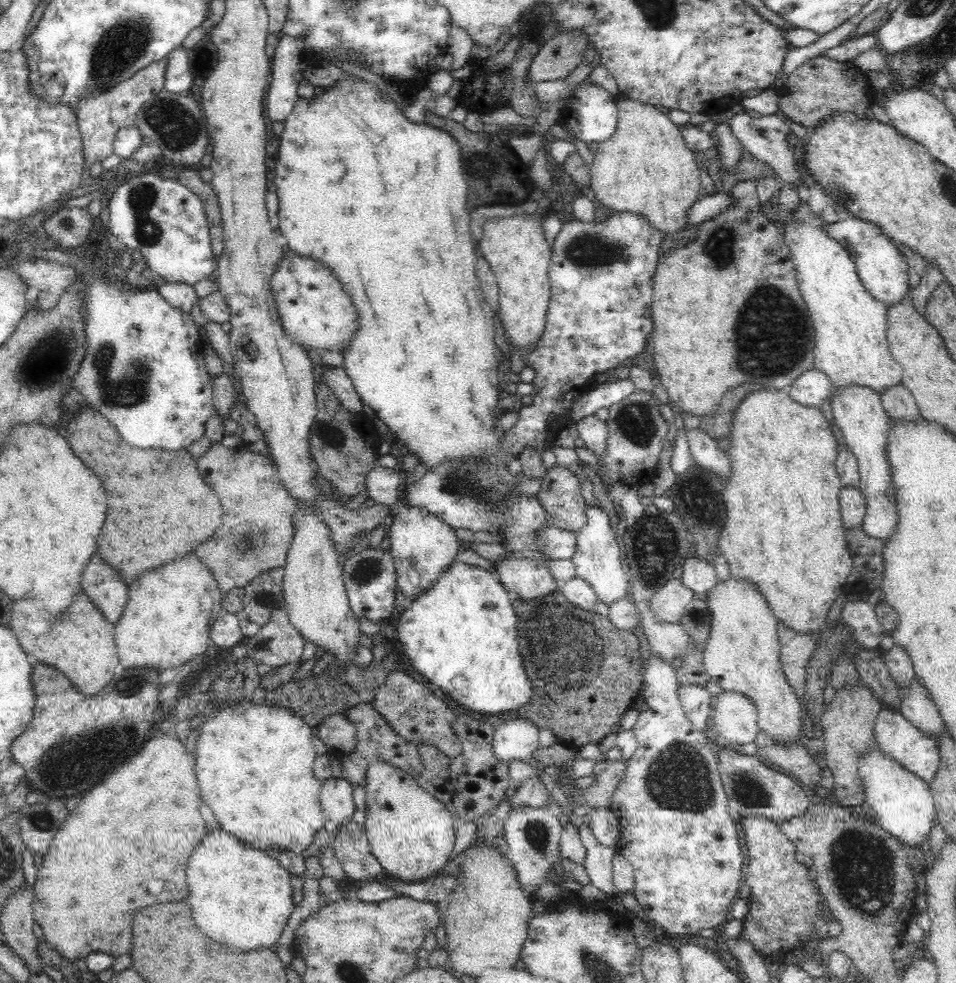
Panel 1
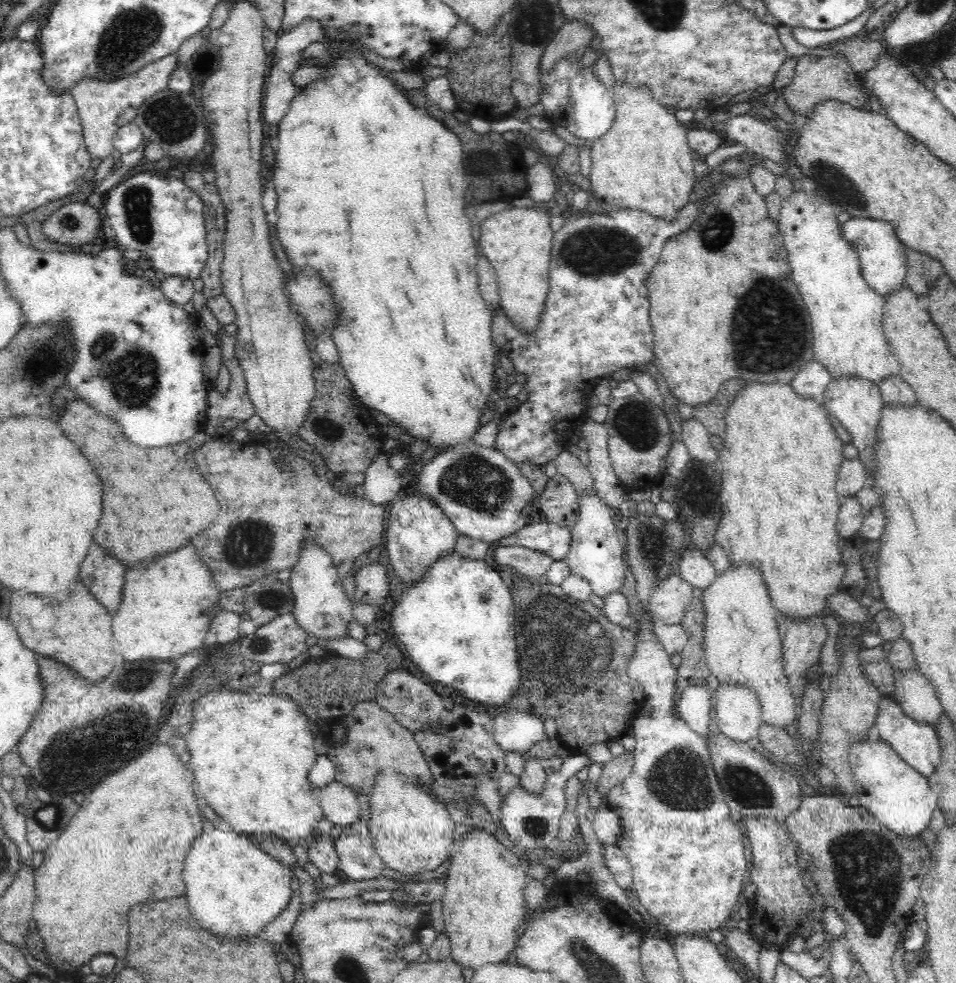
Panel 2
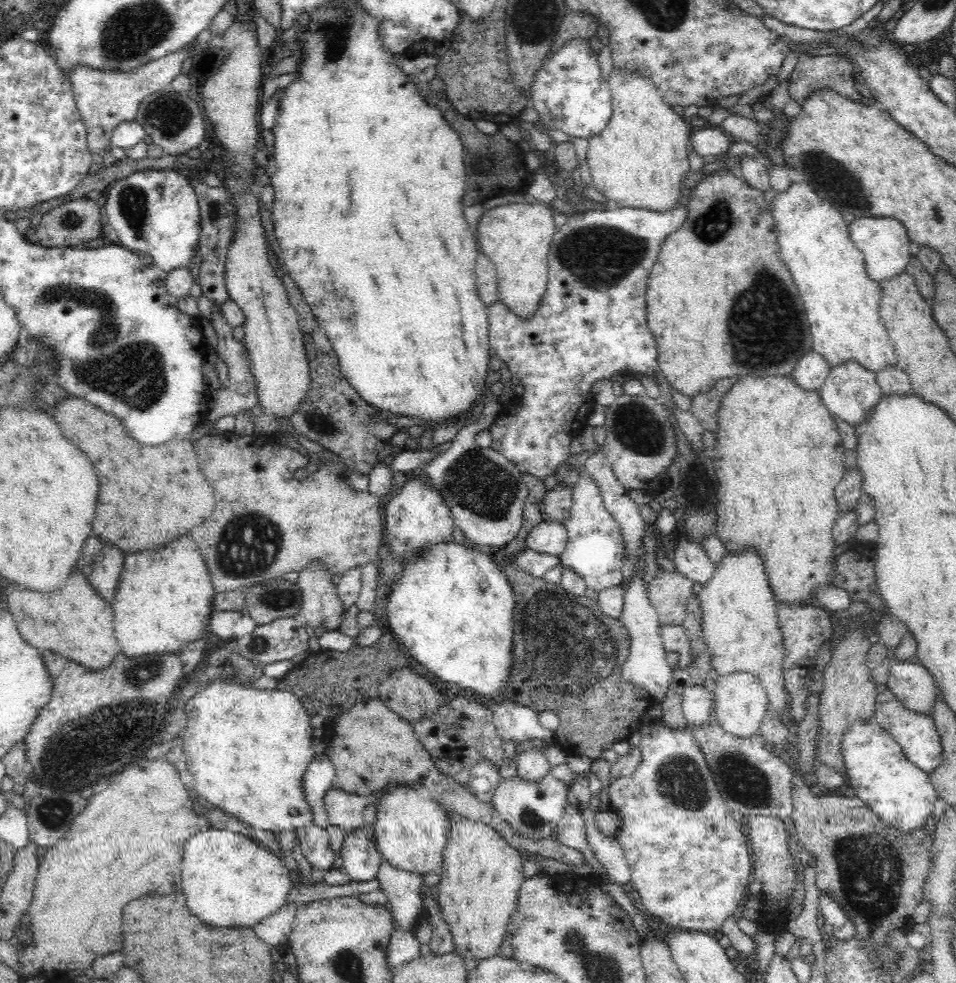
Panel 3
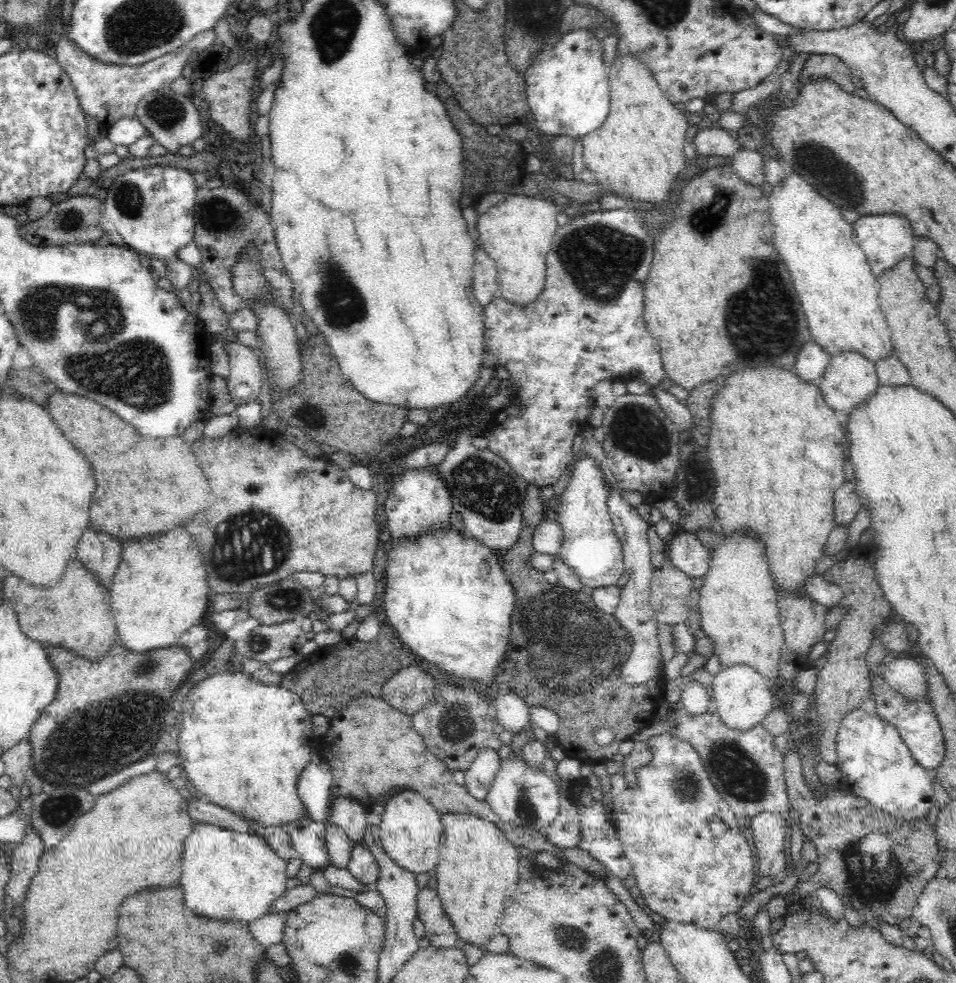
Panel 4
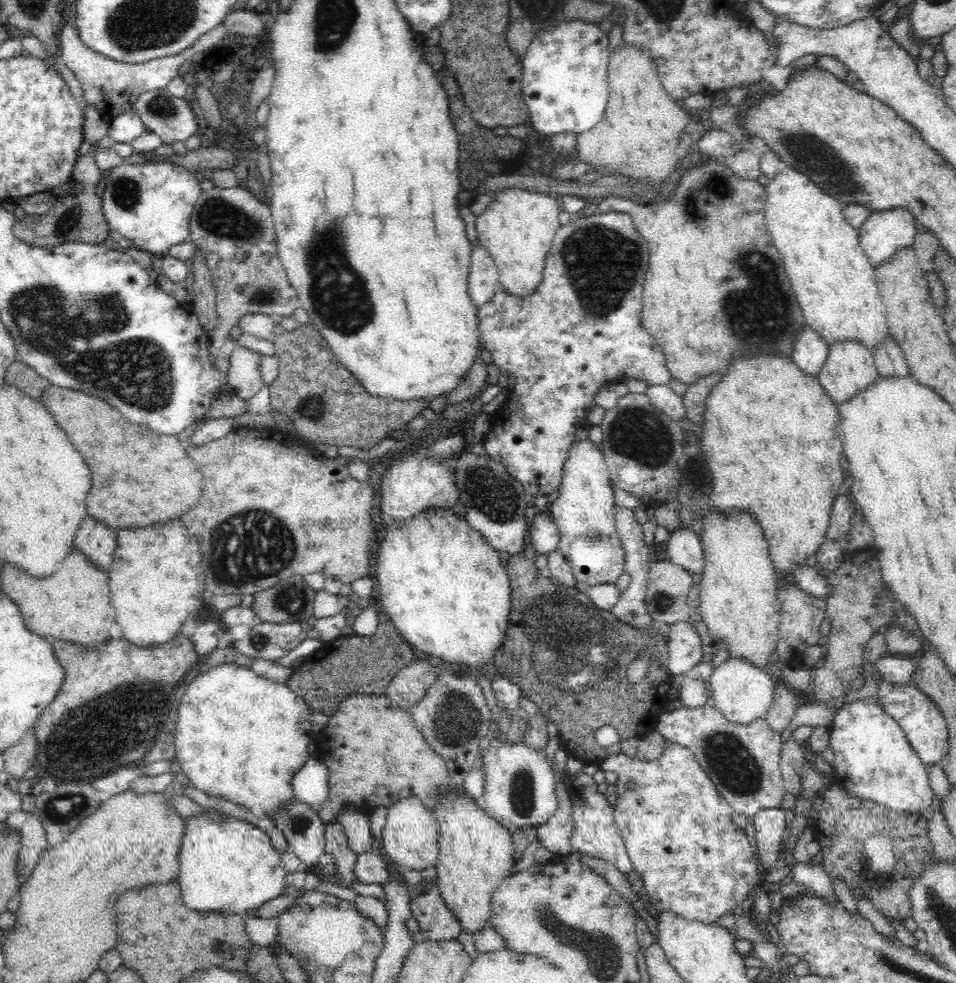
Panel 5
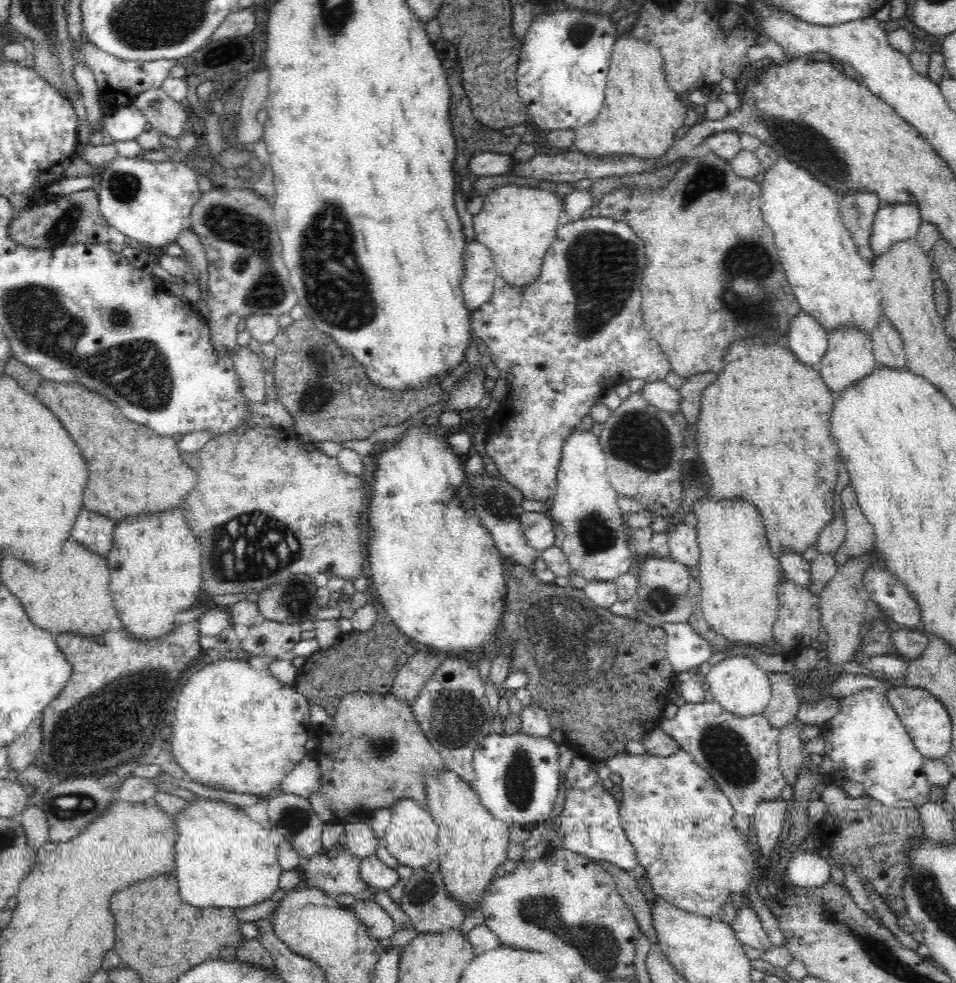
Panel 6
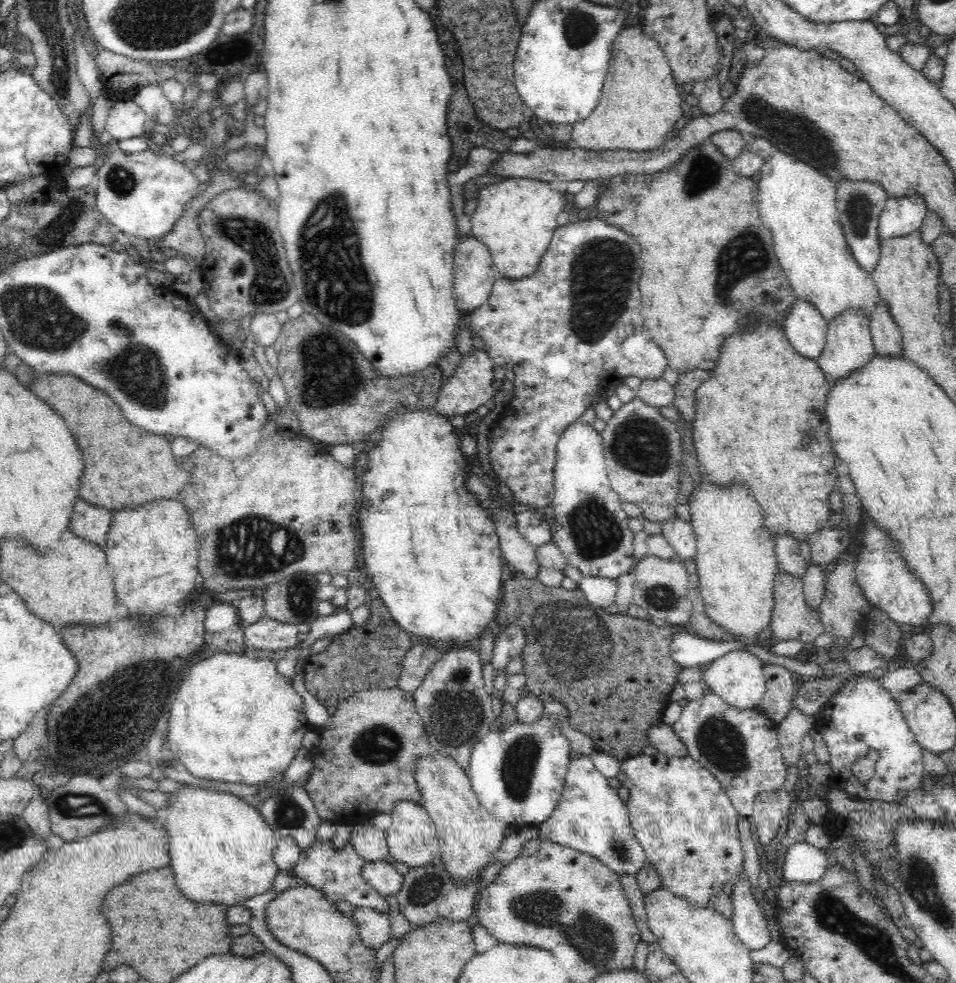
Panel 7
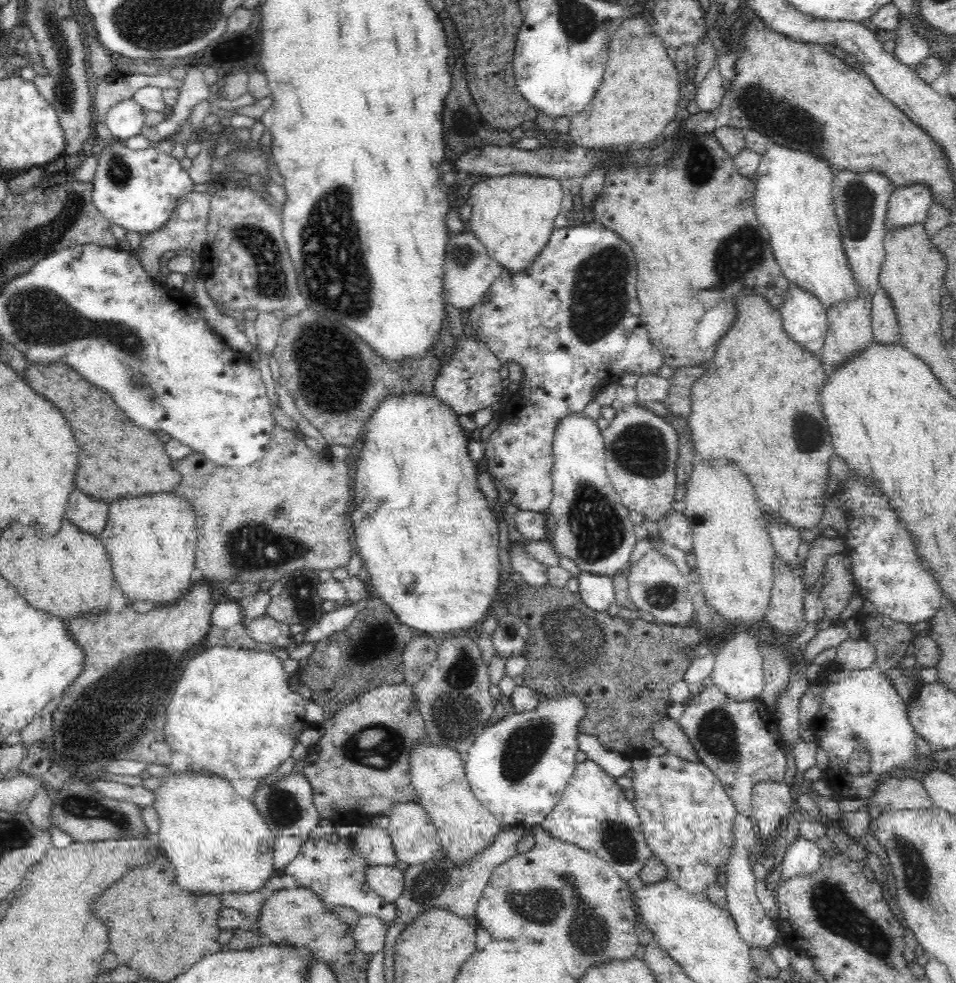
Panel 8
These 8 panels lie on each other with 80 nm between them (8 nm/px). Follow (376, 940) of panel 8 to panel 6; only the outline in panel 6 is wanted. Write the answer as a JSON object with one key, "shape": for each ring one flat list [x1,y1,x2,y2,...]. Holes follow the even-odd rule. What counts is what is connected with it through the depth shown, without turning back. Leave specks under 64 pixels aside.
{"shape":[[373,899,358,900,351,908,372,938,382,941,394,934,395,922]]}

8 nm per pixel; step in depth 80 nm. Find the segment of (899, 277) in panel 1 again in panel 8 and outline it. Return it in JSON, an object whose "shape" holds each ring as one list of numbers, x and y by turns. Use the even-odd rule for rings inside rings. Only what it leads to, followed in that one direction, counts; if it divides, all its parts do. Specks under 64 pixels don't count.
{"shape":[[912,185,894,189,886,206,884,231,923,224,932,204,930,189]]}

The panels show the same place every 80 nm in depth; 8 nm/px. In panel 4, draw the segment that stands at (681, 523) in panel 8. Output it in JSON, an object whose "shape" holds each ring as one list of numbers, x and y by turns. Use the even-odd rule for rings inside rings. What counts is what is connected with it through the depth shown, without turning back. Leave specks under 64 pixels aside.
{"shape":[[682,532,668,545,670,547,669,563,691,579,703,580,710,570,711,553,700,543,696,534]]}

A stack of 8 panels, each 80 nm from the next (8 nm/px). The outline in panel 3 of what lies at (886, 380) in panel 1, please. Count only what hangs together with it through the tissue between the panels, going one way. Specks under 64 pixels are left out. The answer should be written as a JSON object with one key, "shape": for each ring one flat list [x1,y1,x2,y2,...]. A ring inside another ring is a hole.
{"shape":[[793,182,784,192,778,193,773,205,771,206,771,215,775,220,777,234,777,243,779,244,779,252,781,259,787,264,789,271,791,272,791,277,797,286,798,292,800,293,800,298,802,299,806,316,808,322,810,323,811,335,813,338,812,350,815,354,822,356,830,366,831,370,846,364,847,362,852,362,853,364,858,364,862,366,871,374,878,374,880,370,886,370,886,368,896,368,897,362,895,353,893,350,892,342,888,339,886,335,886,329,884,329,884,323,881,321,881,286,878,283,874,283,866,269,864,268,864,257,858,247,854,245,852,239,848,236,848,223,842,218,841,212,834,208,826,199,820,198,816,194,816,191,806,183,800,184,800,182]]}

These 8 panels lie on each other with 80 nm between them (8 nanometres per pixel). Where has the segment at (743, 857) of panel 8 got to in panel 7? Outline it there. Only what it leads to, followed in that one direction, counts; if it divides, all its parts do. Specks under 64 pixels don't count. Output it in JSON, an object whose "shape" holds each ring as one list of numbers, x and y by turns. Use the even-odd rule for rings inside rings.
{"shape":[[744,876,732,887,734,893,730,900,734,905,731,918,734,932,746,948,760,950,771,941,770,933,764,915,751,894,750,882]]}

